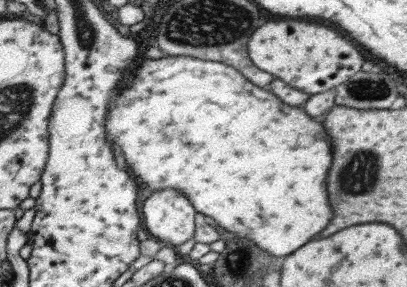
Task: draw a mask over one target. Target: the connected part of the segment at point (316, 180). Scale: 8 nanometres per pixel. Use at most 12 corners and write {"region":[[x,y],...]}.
{"region":[[142,60],[106,134],[282,257],[332,218],[322,124],[221,62]]}

